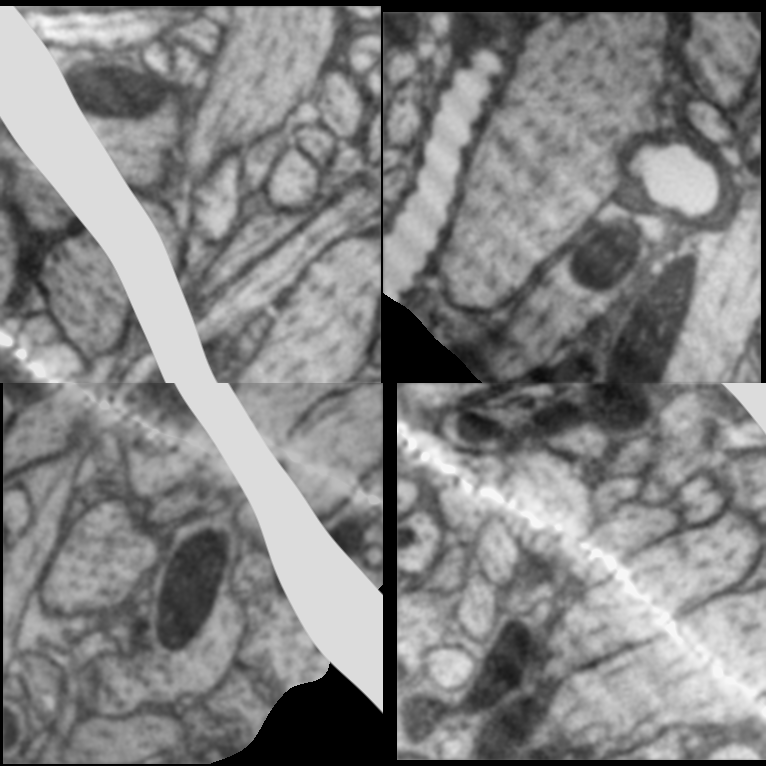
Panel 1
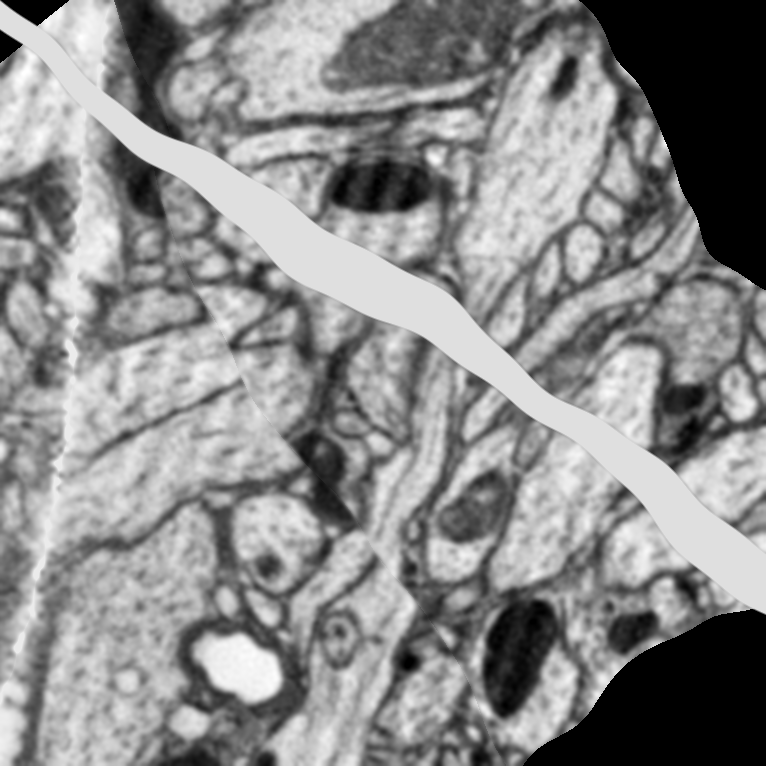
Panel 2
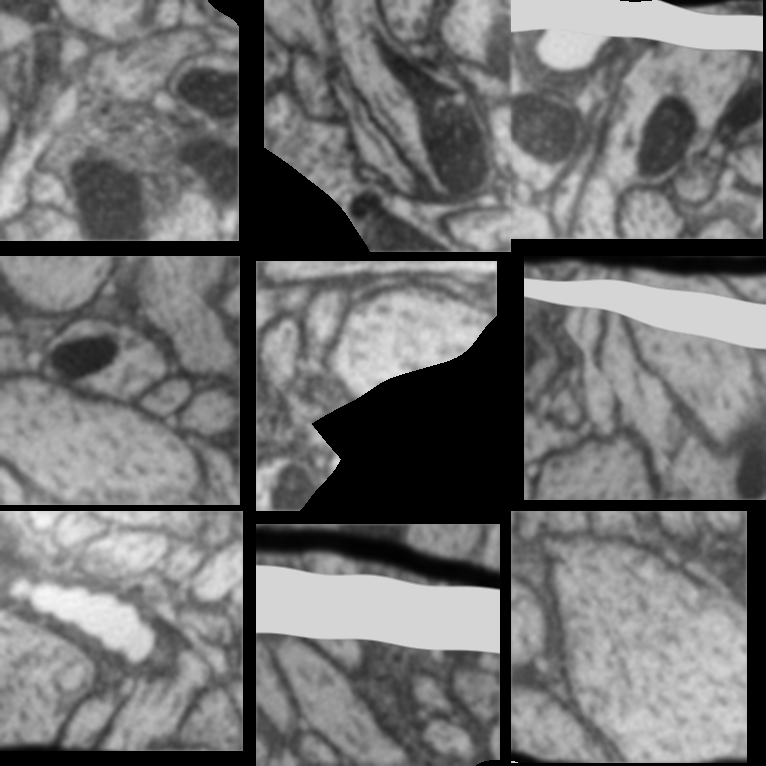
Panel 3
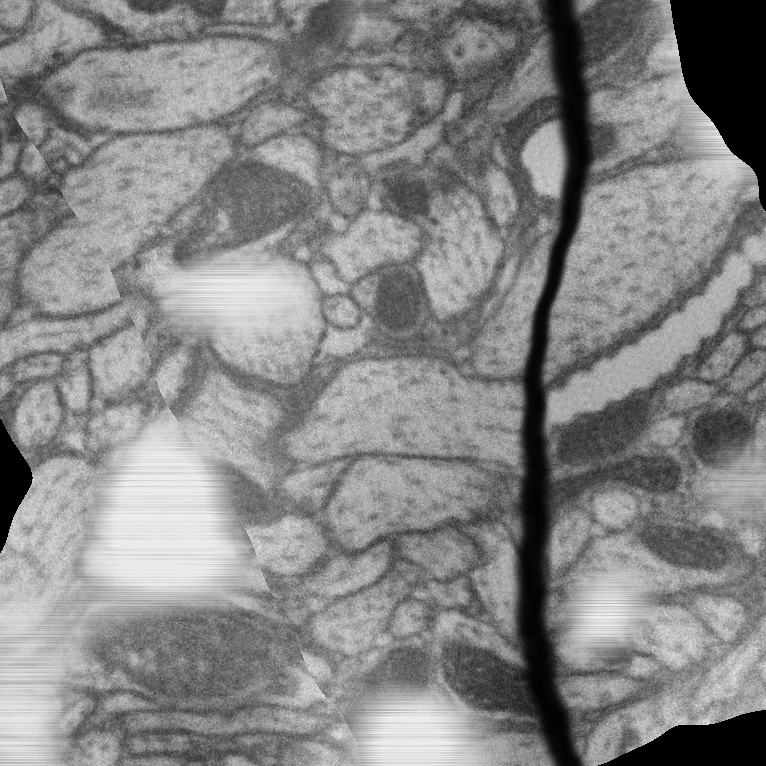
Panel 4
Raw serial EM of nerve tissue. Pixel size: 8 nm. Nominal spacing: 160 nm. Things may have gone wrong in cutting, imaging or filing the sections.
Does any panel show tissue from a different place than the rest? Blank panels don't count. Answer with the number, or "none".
none

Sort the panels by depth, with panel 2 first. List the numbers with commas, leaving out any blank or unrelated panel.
2, 1, 4, 3

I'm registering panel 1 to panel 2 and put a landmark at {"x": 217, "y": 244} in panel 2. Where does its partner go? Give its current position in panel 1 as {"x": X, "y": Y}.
{"x": 693, "y": 501}

